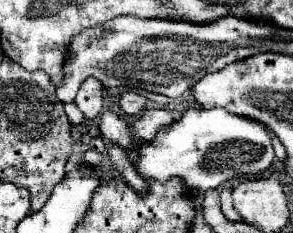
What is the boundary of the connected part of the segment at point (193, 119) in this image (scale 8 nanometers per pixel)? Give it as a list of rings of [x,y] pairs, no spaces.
[[[189,108],[183,118],[161,130],[153,142],[145,142],[135,164],[139,176],[157,182],[167,182],[177,176],[195,194],[213,190],[231,178],[265,172],[273,162],[271,136],[265,124],[249,118],[239,118],[227,110]]]

